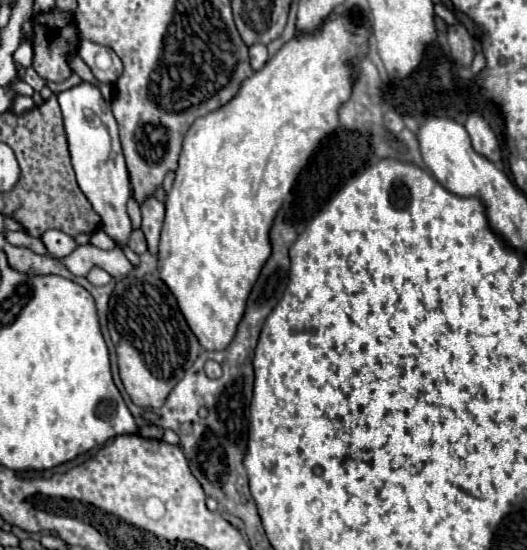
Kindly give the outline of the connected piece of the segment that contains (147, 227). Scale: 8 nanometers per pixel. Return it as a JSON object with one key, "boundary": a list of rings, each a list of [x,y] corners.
{"boundary":[[[149,197],[149,199],[141,205],[141,213],[143,213],[143,225],[141,225],[141,229],[143,229],[145,237],[147,237],[149,253],[157,255],[165,207],[163,207],[163,203],[159,203],[155,197]]]}

